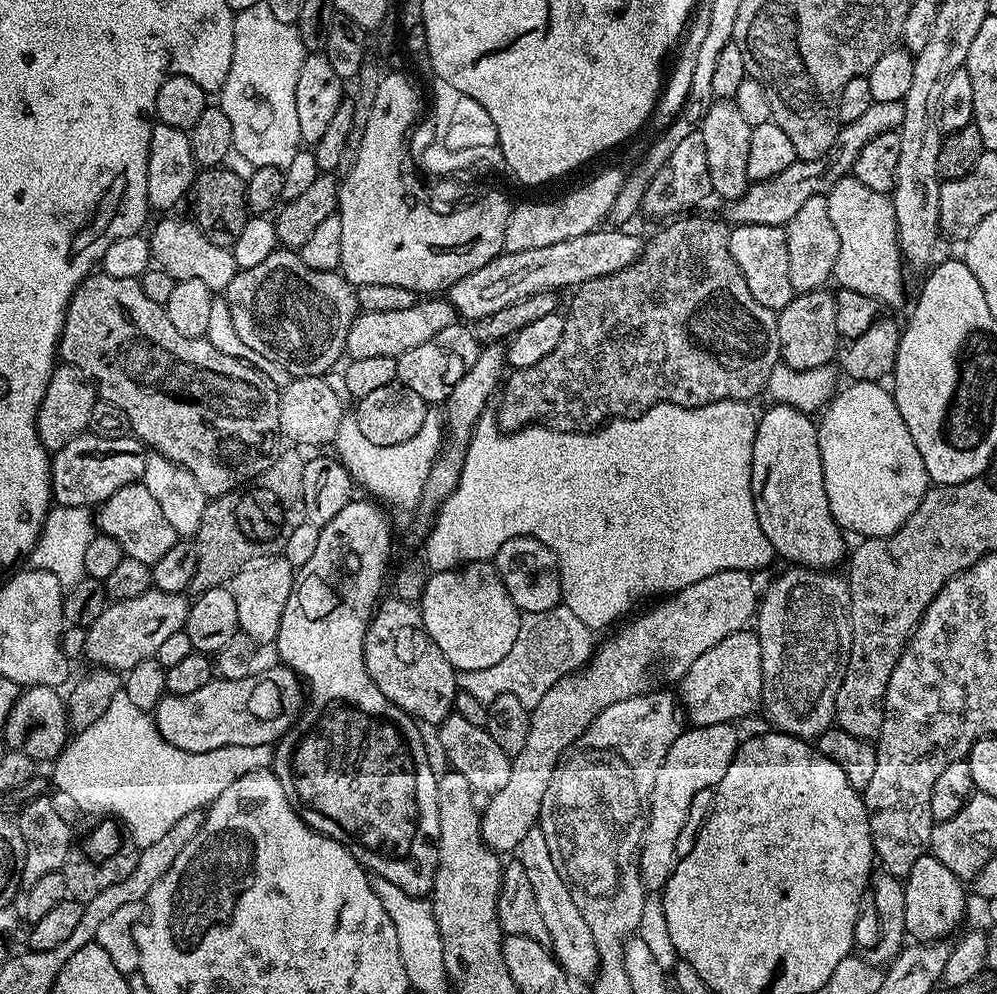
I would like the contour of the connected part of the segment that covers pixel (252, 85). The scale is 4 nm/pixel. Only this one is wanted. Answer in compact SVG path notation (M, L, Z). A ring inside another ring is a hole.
M262 2L258 6L250 6L250 10L235 13L234 58L230 62L230 74L226 74L224 87L218 93L218 107L226 114L226 118L230 118L230 130L234 130L232 146L235 155L240 155L252 168L270 166L282 170L290 166L294 154L301 151L298 110L294 110L294 90L298 86L298 70L302 70L305 55L305 46L295 27L278 22L268 3Z

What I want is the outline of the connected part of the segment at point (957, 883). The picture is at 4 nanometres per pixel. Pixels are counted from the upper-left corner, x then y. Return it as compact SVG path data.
M926 854L910 866L910 874L903 881L906 898L906 930L916 942L940 942L964 920L965 885L957 876L950 874L942 862L931 854Z

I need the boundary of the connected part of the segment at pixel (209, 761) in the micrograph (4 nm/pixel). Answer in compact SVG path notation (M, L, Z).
M120 691L114 694L114 698L110 702L110 706L102 714L102 718L98 718L98 722L94 722L94 726L88 726L86 730L77 733L65 748L60 751L59 756L56 757L52 768L52 780L81 808L84 812L104 812L100 814L107 814L109 817L115 818L123 827L127 828L128 833L132 835L132 840L135 842L137 849L143 849L150 846L151 843L157 842L158 838L163 838L169 833L170 828L176 822L181 821L190 811L198 811L200 809L207 809L208 805L213 800L218 798L218 794L222 794L222 790L226 790L226 786L230 786L230 782L238 782L238 778L242 778L251 772L258 772L266 770L271 767L273 747L268 745L266 747L246 747L243 750L235 750L233 748L219 748L210 750L209 752L187 752L180 750L164 740L162 734L156 729L155 719L149 713L138 710L138 706L134 706L134 702L130 702L130 698L126 698L126 694Z

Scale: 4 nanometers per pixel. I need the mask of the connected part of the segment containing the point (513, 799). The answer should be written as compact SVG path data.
M739 568L738 570L722 570L718 574L710 574L710 578L702 578L702 582L694 582L690 586L683 588L680 592L661 599L659 602L656 602L661 602L661 604L656 604L649 612L644 612L641 616L634 617L625 628L617 627L615 629L617 632L614 633L601 648L599 645L599 647L593 651L590 659L582 668L562 677L557 684L550 686L550 690L546 690L546 694L542 694L540 701L536 703L536 707L531 709L530 734L526 734L526 746L522 746L520 753L514 757L516 765L513 767L512 773L510 774L510 782L506 782L506 786L502 786L502 790L491 793L491 795L487 797L488 805L483 805L480 814L480 829L482 830L482 838L486 842L486 846L490 846L492 851L497 854L505 854L504 852L515 853L517 849L519 849L522 838L526 838L526 834L530 834L530 830L537 827L540 811L542 810L542 797L546 795L546 789L550 786L550 778L554 778L554 770L558 766L558 762L562 758L564 751L588 729L590 722L594 722L594 718L598 718L598 714L602 714L602 710L606 710L606 706L614 706L614 702L622 702L631 696L641 695L646 688L644 679L647 678L648 671L650 671L655 664L668 664L673 660L673 662L676 663L677 673L683 674L690 666L694 666L694 661L697 658L702 658L702 654L706 654L706 650L710 650L710 646L718 646L718 642L722 642L730 634L745 631L745 629L753 623L754 617L758 611L758 588L756 592L756 584L748 576L751 575L743 568Z

